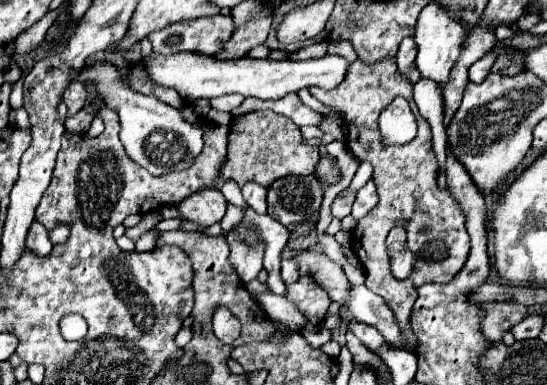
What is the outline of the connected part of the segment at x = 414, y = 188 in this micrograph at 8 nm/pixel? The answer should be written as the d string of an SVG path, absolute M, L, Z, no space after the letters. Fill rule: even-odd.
M356 60L350 64L346 80L332 92L322 88L310 88L310 94L318 98L322 104L336 108L342 112L346 122L346 142L352 154L364 162L368 160L374 166L374 182L378 186L380 202L374 210L370 210L362 220L359 220L353 230L351 243L353 251L360 258L359 261L366 268L366 288L374 290L384 302L390 306L402 334L406 338L414 338L410 330L410 310L416 302L418 288L426 282L446 284L450 282L466 264L470 254L470 238L466 232L466 218L462 218L462 210L458 210L458 202L450 198L450 192L438 188L436 174L438 162L432 150L432 132L428 122L418 114L416 104L412 100L412 82L398 72L396 62L376 62L374 66L366 66L364 62ZM402 96L408 100L416 122L418 134L406 146L382 146L382 134L378 134L378 116L380 112L396 98ZM400 220L406 220L408 242L406 248L418 258L414 262L412 274L406 280L398 280L390 272L390 254L386 252L386 238L389 230Z

